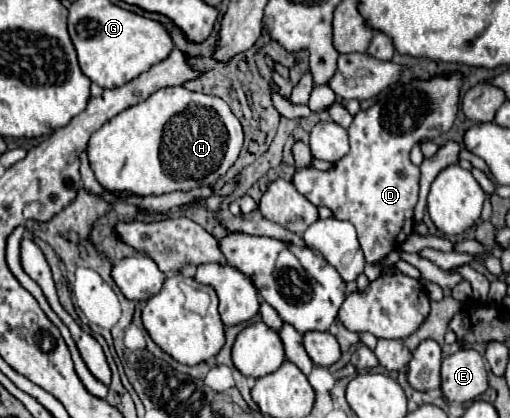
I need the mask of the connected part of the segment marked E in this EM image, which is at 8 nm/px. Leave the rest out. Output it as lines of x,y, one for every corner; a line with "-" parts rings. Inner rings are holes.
463,348
443,360
441,390
447,400
473,402
487,390
487,368
477,350

